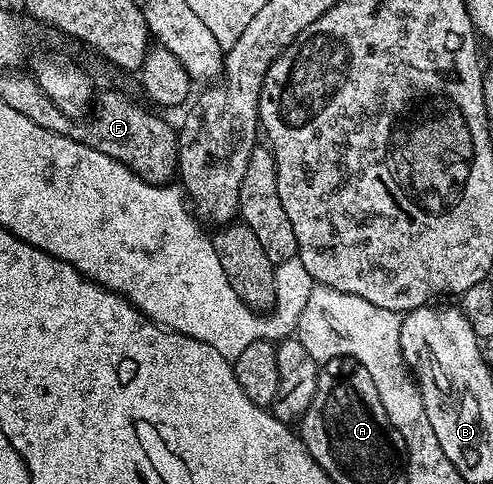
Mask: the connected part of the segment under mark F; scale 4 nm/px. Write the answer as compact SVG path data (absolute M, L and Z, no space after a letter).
M113 89L100 90L93 112L87 118L79 120L78 124L83 127L82 143L86 147L119 160L146 182L162 185L174 178L179 158L178 130L163 118L130 101L121 92Z

